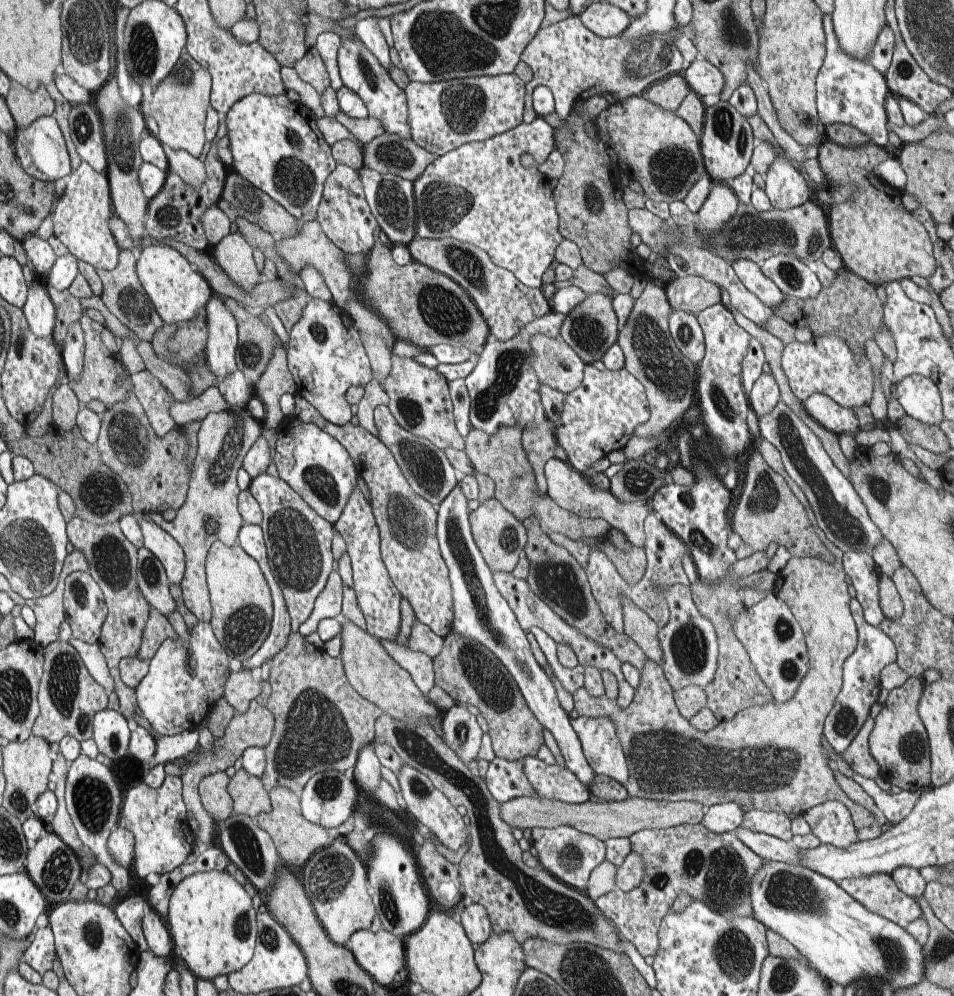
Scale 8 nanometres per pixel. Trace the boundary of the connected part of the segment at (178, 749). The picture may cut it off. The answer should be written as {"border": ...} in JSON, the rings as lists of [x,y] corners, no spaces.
{"border":[[[207,716],[202,724],[194,730],[184,730],[180,734],[172,736],[161,736],[156,740],[156,750],[154,750],[154,762],[150,762],[149,769],[157,764],[166,764],[177,758],[182,758],[192,752],[198,746],[199,731],[207,727],[209,717]]]}

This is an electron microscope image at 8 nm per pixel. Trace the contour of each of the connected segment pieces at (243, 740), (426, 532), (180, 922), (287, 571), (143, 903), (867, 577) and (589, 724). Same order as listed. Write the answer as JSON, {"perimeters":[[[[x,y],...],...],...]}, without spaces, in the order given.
{"perimeters":[[[[257,699],[252,700],[248,710],[243,713],[236,712],[233,718],[225,728],[224,735],[217,739],[213,744],[211,752],[201,749],[197,756],[196,764],[190,763],[185,774],[181,776],[183,780],[183,796],[188,808],[192,811],[194,820],[198,821],[199,831],[197,832],[197,844],[199,848],[211,846],[211,837],[215,820],[207,813],[204,805],[201,803],[199,795],[199,782],[204,775],[215,773],[216,771],[225,771],[229,766],[243,755],[248,747],[264,747],[270,742],[273,728],[275,727],[275,718],[270,709],[261,705]]],[[[297,395],[294,416],[305,423],[317,424],[349,452],[357,476],[364,479],[370,490],[372,512],[379,528],[381,556],[394,586],[410,602],[418,621],[428,626],[434,634],[442,638],[448,636],[453,630],[453,592],[449,570],[439,549],[436,508],[411,489],[390,450],[362,425],[352,424],[351,421],[345,425],[335,425],[326,420],[305,398]]],[[[211,870],[186,877],[174,889],[169,900],[168,928],[174,942],[174,952],[191,970],[195,978],[213,980],[218,975],[229,975],[244,968],[255,953],[259,934],[257,910],[252,897],[228,871]]],[[[262,473],[252,479],[249,491],[257,500],[263,514],[260,525],[265,538],[268,564],[271,564],[273,577],[277,580],[280,592],[283,594],[291,618],[291,632],[295,633],[298,631],[298,626],[310,616],[315,600],[322,592],[333,571],[334,557],[331,544],[335,538],[335,526],[314,512],[281,478]]],[[[133,895],[124,898],[114,909],[127,931],[131,933],[135,943],[140,945],[140,950],[142,952],[148,950],[149,946],[143,933],[142,921],[150,909],[149,902],[141,895]]],[[[846,551],[843,554],[843,567],[850,578],[856,598],[862,605],[863,615],[868,624],[878,627],[886,623],[879,603],[879,573],[871,554]]],[[[607,716],[570,718],[581,747],[596,775],[606,775],[625,785],[629,779],[627,756],[614,721]]]]}

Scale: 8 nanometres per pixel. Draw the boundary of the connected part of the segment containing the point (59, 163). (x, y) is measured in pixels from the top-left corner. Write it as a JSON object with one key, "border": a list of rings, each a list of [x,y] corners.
{"border":[[[44,115],[37,118],[29,127],[16,128],[17,133],[13,139],[15,153],[22,168],[39,181],[55,182],[58,178],[68,178],[70,174],[70,156],[60,132],[60,126],[53,115]]]}

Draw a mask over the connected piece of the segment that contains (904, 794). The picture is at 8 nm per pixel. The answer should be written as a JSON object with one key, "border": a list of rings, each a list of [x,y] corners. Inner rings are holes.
{"border":[[[854,772],[851,778],[875,800],[882,814],[893,823],[900,822],[903,818],[906,818],[912,812],[921,795],[920,790],[901,790],[901,792],[892,794],[890,791],[880,788],[872,778],[863,777],[857,772]]]}

